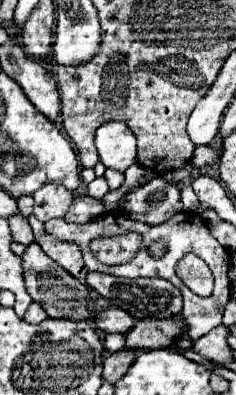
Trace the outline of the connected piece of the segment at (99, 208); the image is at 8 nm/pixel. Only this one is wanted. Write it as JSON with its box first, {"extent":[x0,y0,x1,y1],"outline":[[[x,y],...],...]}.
{"extent":[65,196,105,224],"outline":[[[77,196],[73,200],[73,206],[69,208],[69,212],[65,214],[65,220],[77,222],[77,224],[91,222],[95,216],[103,214],[103,210],[105,210],[103,200],[97,200],[97,198],[91,198],[91,196]]]}

